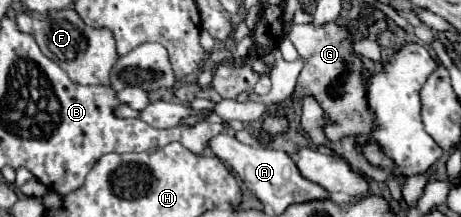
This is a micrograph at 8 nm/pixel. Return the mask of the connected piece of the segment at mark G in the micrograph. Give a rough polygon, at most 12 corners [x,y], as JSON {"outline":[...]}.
{"outline":[[293,25],[305,57],[295,97],[313,93],[335,125],[325,135],[369,133],[361,57],[335,25]]}

